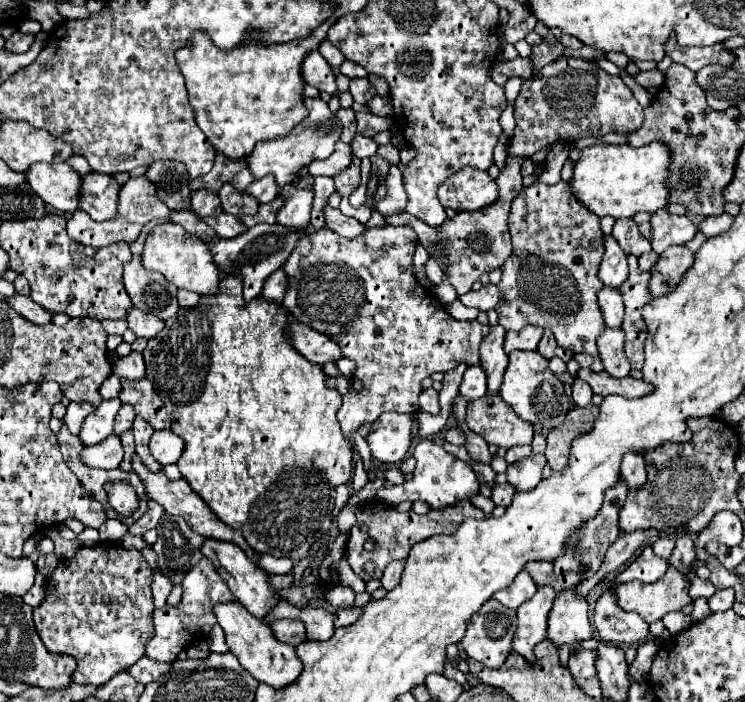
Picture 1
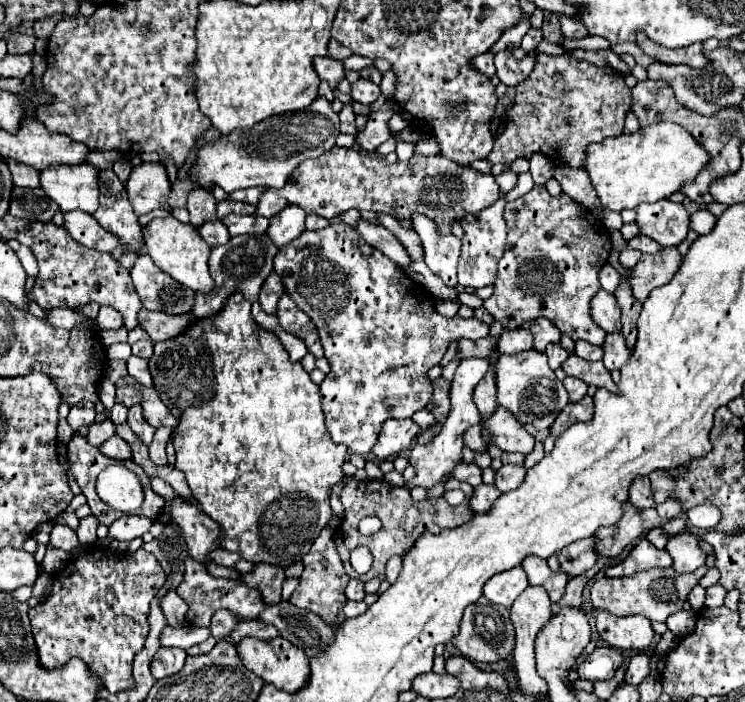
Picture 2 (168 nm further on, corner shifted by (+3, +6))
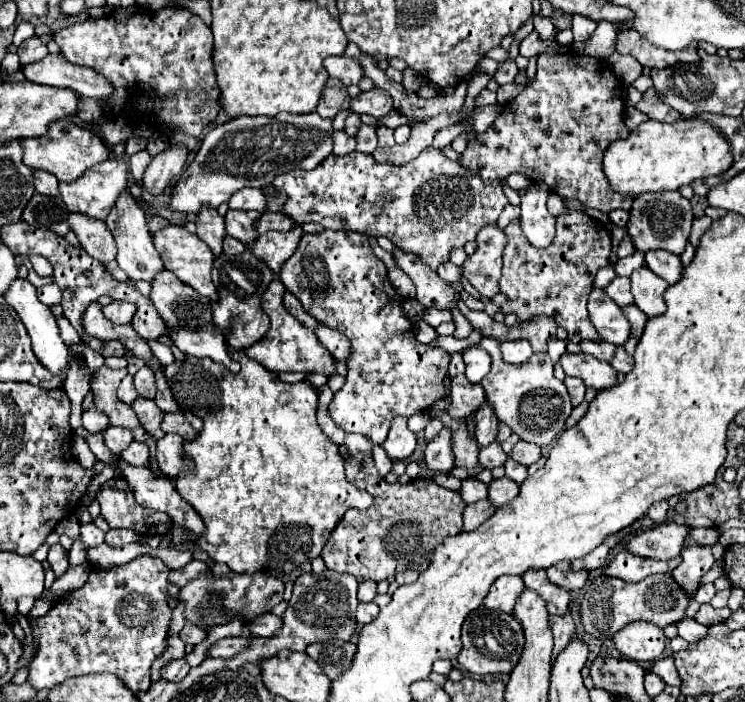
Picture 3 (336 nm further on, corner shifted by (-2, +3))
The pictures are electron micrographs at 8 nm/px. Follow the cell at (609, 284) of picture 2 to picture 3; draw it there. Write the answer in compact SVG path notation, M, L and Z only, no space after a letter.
M615 277L615 279L605 287L605 293L607 293L619 307L633 303L633 297L631 297L631 291L629 291L629 277Z

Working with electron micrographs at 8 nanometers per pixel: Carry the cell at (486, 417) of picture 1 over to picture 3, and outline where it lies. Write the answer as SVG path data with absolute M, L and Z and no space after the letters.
M527 441L515 443L513 453L511 453L511 459L515 459L517 463L521 463L525 467L533 465L539 457L541 457L541 447L539 445L533 445L533 443L527 443Z

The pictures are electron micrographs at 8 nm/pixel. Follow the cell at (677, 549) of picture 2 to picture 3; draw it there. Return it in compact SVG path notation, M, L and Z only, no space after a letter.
M689 545L683 547L681 551L681 565L671 571L671 575L675 577L675 581L683 583L683 589L687 589L689 595L695 595L697 591L697 583L699 579L711 569L711 565L715 563L713 555L711 555L711 547L703 547L703 545Z

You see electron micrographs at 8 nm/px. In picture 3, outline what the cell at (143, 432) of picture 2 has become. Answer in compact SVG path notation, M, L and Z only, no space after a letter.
M137 397L133 401L133 411L137 413L139 417L139 423L145 427L145 431L155 437L155 439L161 439L165 433L161 431L161 419L163 419L163 411L155 405L155 401L151 399L143 399L143 397Z

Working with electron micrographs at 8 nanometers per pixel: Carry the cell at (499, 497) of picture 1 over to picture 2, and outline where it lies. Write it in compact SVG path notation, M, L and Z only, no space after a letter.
M482 484L482 486L478 486L478 488L474 490L474 494L472 494L472 498L470 498L470 510L472 510L474 514L482 514L482 512L490 510L490 506L494 504L494 500L496 500L498 496L500 496L500 494L498 494L498 490L496 490L494 486Z

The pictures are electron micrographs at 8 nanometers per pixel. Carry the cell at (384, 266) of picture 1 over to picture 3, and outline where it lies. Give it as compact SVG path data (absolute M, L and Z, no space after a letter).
M327 229L327 231L319 233L319 235L303 235L301 241L299 241L299 245L297 245L297 249L295 249L295 253L287 259L287 263L283 263L283 269L279 271L279 279L283 281L283 285L287 287L287 291L293 293L293 295L303 303L305 311L307 311L311 317L315 317L319 323L323 323L323 325L327 325L327 327L331 327L331 329L343 333L343 335L351 341L351 351L349 351L349 359L347 359L347 377L345 377L345 385L343 385L339 391L333 393L333 401L329 403L329 417L335 421L337 427L341 427L341 429L347 431L347 433L365 435L365 437L369 437L373 443L381 445L381 443L385 441L385 437L387 437L387 433L389 433L389 425L391 425L391 421L393 421L395 417L411 417L411 415L415 415L415 413L419 413L419 411L427 411L433 403L437 403L439 399L443 399L443 397L447 395L447 389L445 389L445 385L443 385L443 379L445 379L445 373L447 373L449 353L443 351L441 347L421 345L421 343L415 339L413 321L411 321L411 319L407 317L407 313L403 311L403 303L405 303L407 299L405 299L403 295L399 295L399 293L393 289L393 285L389 283L389 277L387 277L387 267L385 267L385 263L383 263L379 257L375 257L375 253L373 253L373 249L371 249L371 245L369 245L369 241L367 241L367 237L365 237L363 233L345 231L345 229L341 229L341 231L331 231L331 229Z

